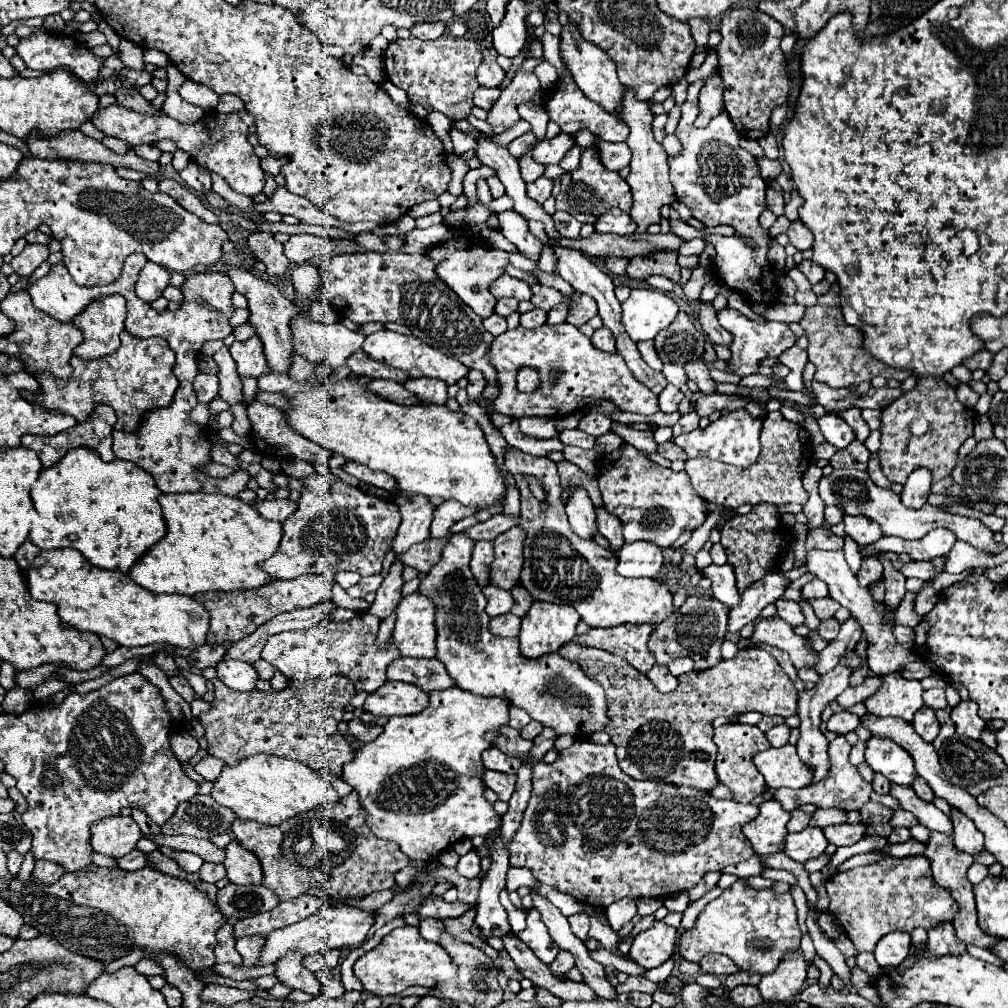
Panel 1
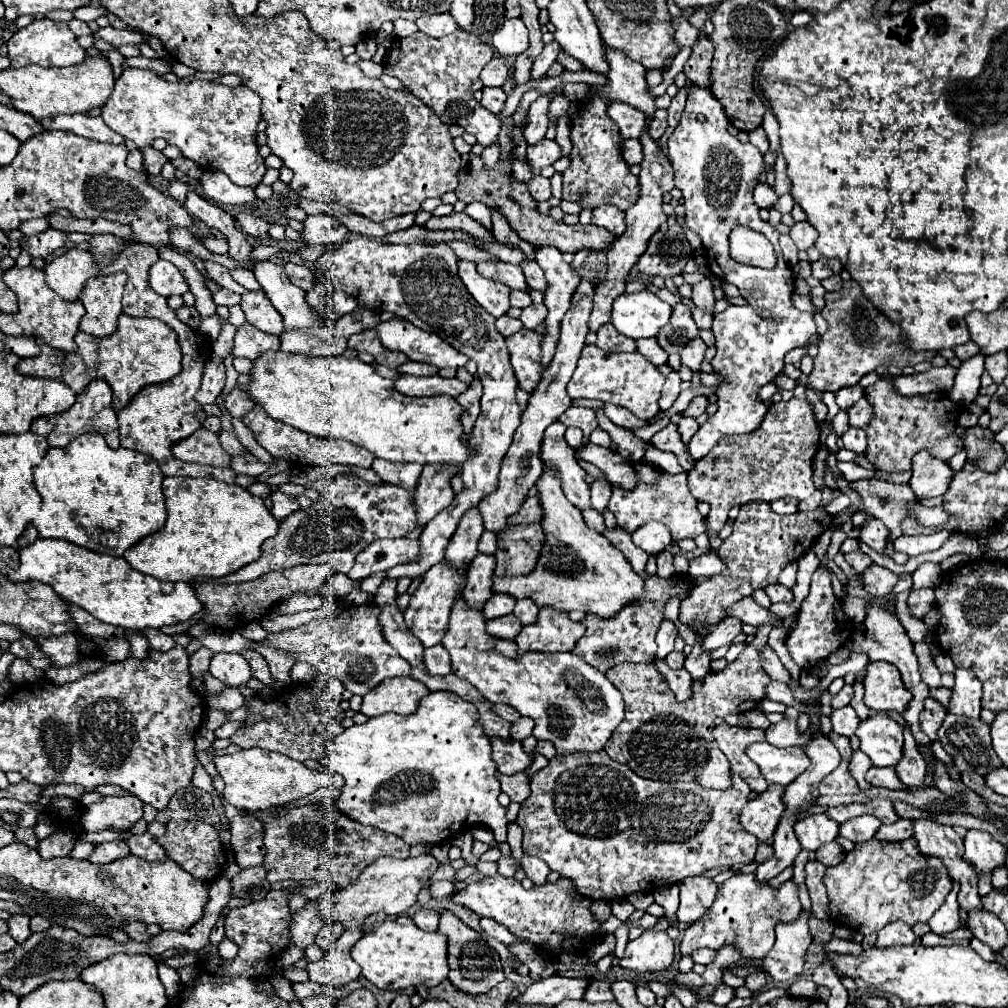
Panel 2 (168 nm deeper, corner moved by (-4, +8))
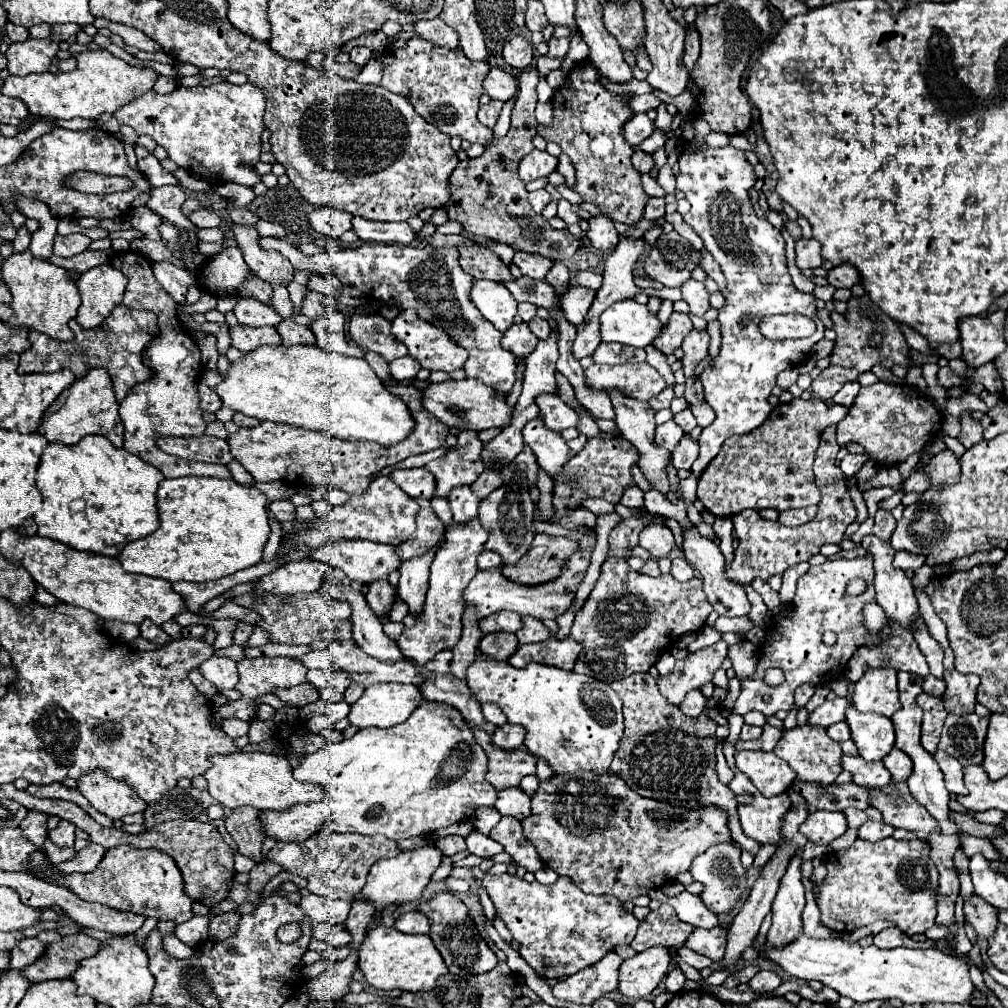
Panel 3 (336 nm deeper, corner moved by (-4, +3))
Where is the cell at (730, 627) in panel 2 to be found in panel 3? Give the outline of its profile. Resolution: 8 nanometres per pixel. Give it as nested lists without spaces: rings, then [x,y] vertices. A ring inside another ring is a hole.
[[[717,642],[711,644],[703,650],[691,652],[685,660],[677,660],[675,668],[669,676],[659,676],[657,678],[657,686],[661,690],[661,694],[667,698],[669,704],[673,706],[681,706],[681,702],[685,700],[685,694],[691,690],[701,690],[705,684],[709,684],[713,680],[713,674],[721,668],[721,662],[727,658],[727,644],[725,642]]]

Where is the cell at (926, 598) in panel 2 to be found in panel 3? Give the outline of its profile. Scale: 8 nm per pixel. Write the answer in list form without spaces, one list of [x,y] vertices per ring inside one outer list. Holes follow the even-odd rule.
[[[923,620],[917,622],[917,630],[915,630],[915,640],[919,644],[919,648],[923,650],[923,656],[927,658],[927,664],[929,664],[930,673],[933,676],[943,676],[943,658],[944,652],[939,646],[937,640],[933,640],[927,632],[927,626]]]

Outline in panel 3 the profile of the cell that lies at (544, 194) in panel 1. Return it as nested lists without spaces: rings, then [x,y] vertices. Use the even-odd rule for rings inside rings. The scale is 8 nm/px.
[[[535,190],[535,192],[529,192],[529,202],[531,202],[533,210],[535,210],[537,214],[541,214],[543,208],[551,202],[551,196],[549,196],[547,190]]]

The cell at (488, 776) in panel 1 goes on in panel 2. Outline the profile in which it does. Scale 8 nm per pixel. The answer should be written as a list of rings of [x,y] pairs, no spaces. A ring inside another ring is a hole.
[[[497,773],[497,779],[501,783],[501,791],[511,797],[511,801],[523,803],[529,797],[529,777],[525,773],[515,773],[513,777],[505,777]]]

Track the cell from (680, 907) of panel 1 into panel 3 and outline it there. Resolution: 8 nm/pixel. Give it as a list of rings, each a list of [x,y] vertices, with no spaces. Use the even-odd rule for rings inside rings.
[[[673,968],[667,978],[665,978],[665,990],[669,994],[675,994],[675,992],[681,992],[683,990],[683,984],[685,984],[685,974],[681,968]]]

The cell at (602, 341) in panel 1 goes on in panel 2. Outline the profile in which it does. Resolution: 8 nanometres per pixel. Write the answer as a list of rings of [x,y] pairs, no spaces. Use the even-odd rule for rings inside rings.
[[[605,323],[597,331],[597,343],[595,345],[601,347],[603,351],[635,351],[637,349],[635,341],[617,333],[617,329],[613,329],[611,323]]]

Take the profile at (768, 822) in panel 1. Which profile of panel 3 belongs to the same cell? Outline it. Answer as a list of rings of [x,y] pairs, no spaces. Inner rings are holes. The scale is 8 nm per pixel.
[[[735,772],[729,788],[737,798],[743,832],[759,844],[777,844],[781,840],[781,822],[791,808],[789,796],[779,794],[773,798],[765,798],[763,794],[757,794],[757,788],[749,782],[749,778],[741,776],[739,772]]]

